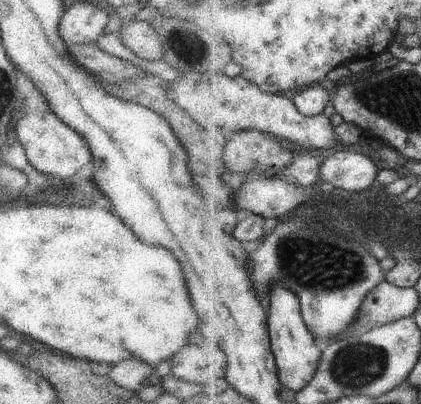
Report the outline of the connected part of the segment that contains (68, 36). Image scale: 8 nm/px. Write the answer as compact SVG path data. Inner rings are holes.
M91 2L76 3L64 11L60 38L66 42L66 47L96 43L104 32L107 33L105 28L112 18L107 10Z

